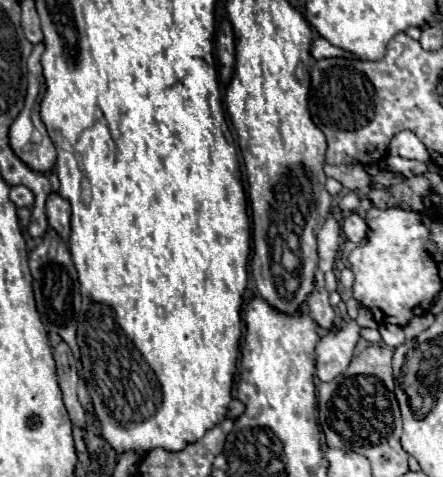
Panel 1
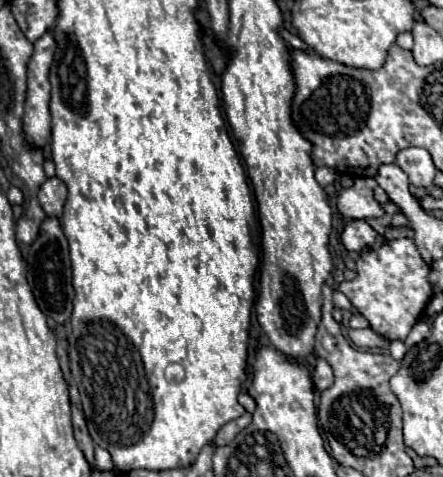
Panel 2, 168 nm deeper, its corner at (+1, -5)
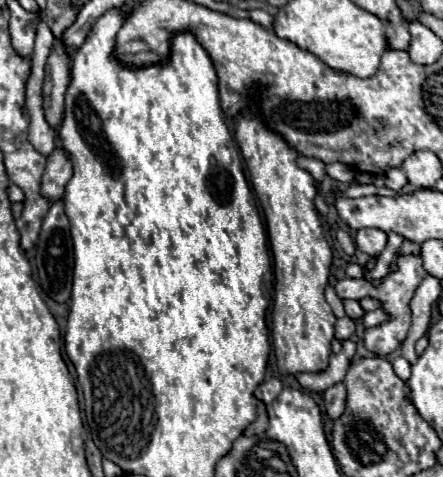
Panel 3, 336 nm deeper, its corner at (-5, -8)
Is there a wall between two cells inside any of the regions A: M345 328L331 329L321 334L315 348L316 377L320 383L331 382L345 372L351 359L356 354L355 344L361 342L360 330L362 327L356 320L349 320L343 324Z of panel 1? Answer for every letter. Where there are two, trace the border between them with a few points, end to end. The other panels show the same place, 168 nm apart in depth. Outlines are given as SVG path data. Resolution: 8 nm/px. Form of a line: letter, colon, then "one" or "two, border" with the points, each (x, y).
A: one

